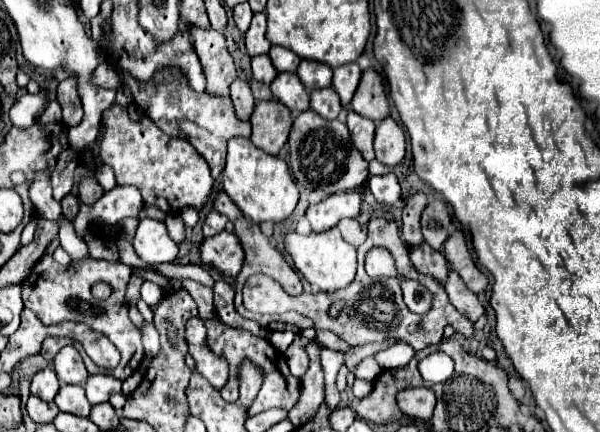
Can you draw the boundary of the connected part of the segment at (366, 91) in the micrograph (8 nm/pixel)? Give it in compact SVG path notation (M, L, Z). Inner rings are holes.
M375 69L363 71L359 87L357 87L349 107L355 113L359 113L375 123L383 121L389 115L389 103L387 103L387 95L383 89L383 79Z

